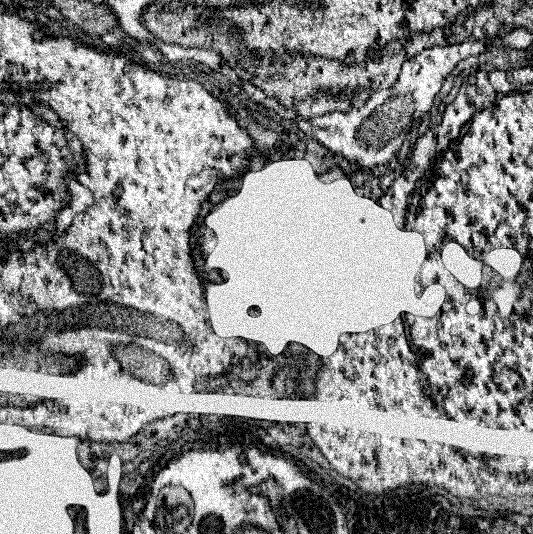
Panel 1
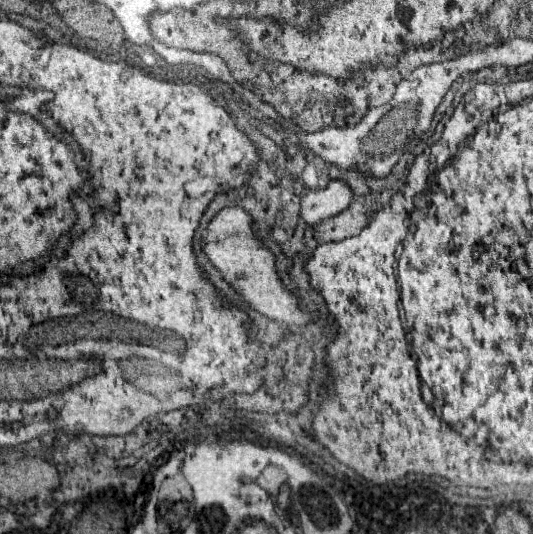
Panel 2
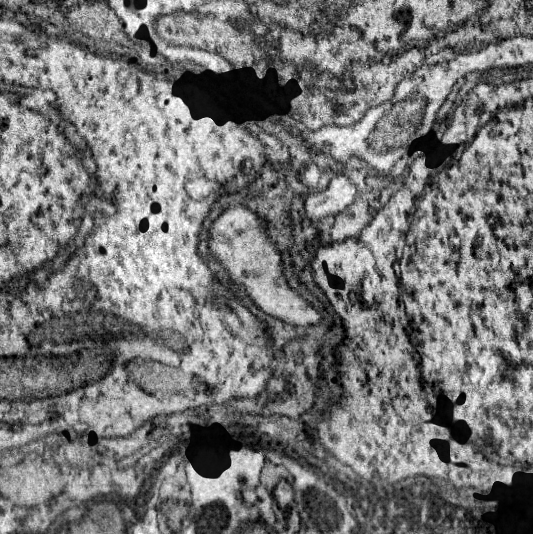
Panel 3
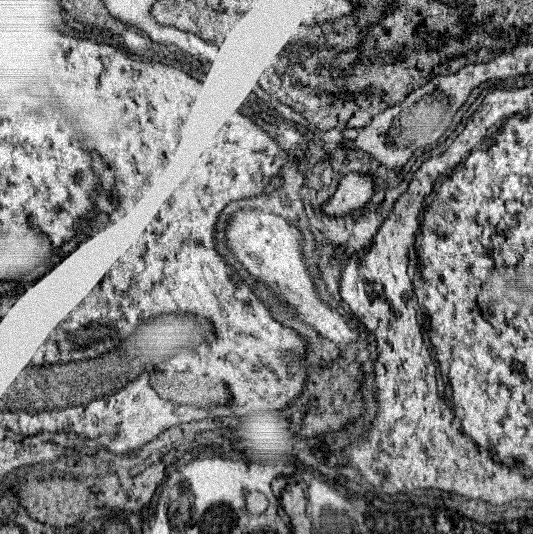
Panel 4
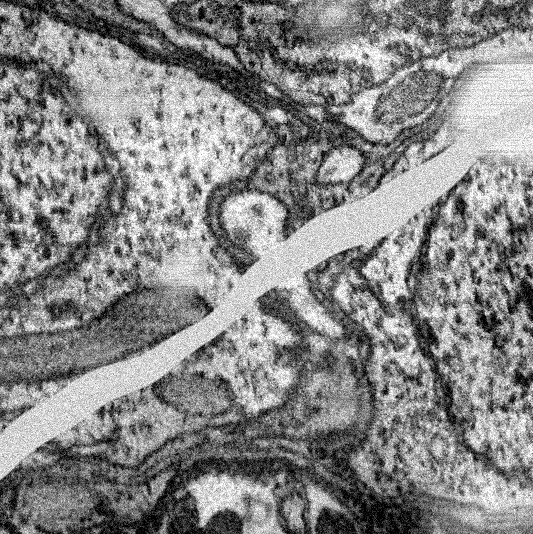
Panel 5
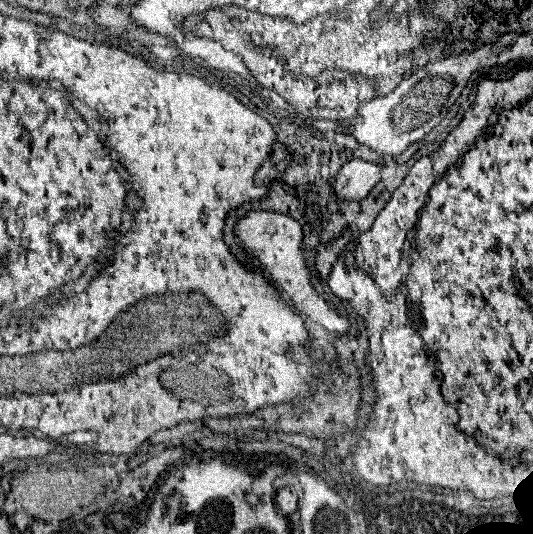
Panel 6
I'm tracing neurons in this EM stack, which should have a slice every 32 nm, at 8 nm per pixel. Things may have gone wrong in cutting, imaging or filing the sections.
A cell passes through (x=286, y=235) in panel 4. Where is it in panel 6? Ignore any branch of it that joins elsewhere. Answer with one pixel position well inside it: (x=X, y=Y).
(x=277, y=241)

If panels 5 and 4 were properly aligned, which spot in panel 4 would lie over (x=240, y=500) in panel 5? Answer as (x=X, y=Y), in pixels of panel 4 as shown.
(x=237, y=490)

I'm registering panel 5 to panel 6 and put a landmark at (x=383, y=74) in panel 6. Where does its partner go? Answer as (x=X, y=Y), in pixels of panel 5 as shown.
(x=377, y=63)

